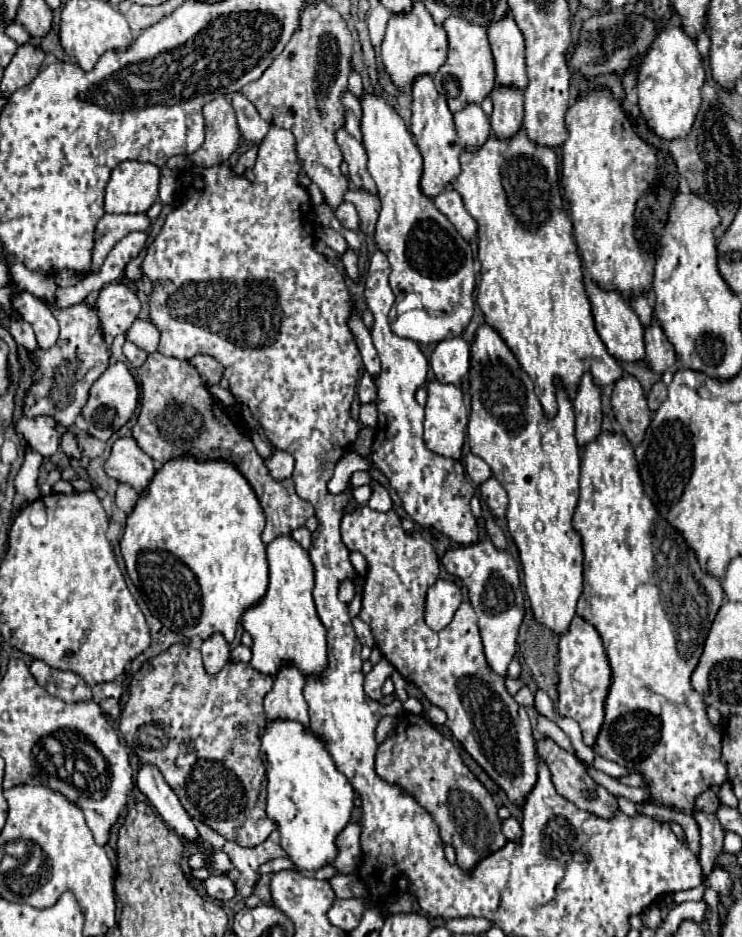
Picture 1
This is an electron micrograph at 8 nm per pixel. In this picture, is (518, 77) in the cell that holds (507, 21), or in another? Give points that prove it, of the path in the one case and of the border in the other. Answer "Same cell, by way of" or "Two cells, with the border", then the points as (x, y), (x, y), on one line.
Same cell, by way of (513, 59)

